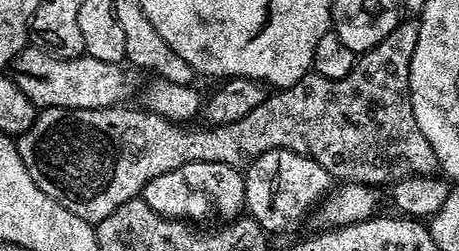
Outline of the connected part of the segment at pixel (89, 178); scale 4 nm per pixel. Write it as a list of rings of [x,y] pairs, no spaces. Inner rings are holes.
[[[399,20],[386,38],[355,60],[352,71],[348,71],[344,79],[333,81],[311,71],[292,88],[271,92],[266,101],[260,103],[256,111],[244,115],[244,119],[236,119],[236,123],[227,125],[189,129],[192,128],[189,124],[169,121],[145,107],[43,109],[35,116],[28,131],[17,138],[20,159],[24,159],[24,167],[28,167],[32,183],[36,183],[44,195],[68,207],[72,215],[80,215],[80,219],[91,223],[112,215],[116,207],[135,200],[149,181],[176,167],[184,167],[184,163],[203,161],[245,167],[264,155],[264,151],[273,149],[291,149],[310,157],[320,163],[331,178],[342,183],[351,181],[373,187],[389,187],[405,177],[428,177],[439,172],[438,160],[428,139],[424,139],[424,131],[416,127],[416,115],[412,115],[410,102],[410,64],[417,38],[417,20]]]

